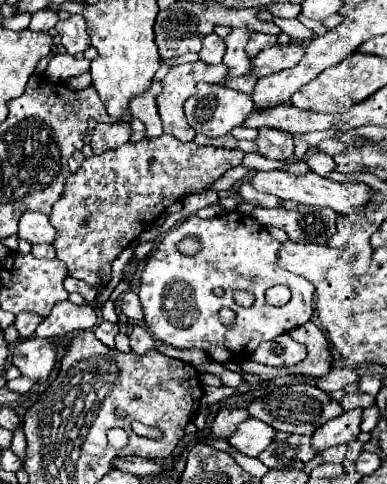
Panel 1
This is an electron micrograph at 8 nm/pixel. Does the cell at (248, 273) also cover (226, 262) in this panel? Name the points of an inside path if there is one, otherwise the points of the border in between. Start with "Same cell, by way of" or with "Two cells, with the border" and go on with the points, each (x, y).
Same cell, by way of (236, 260)

